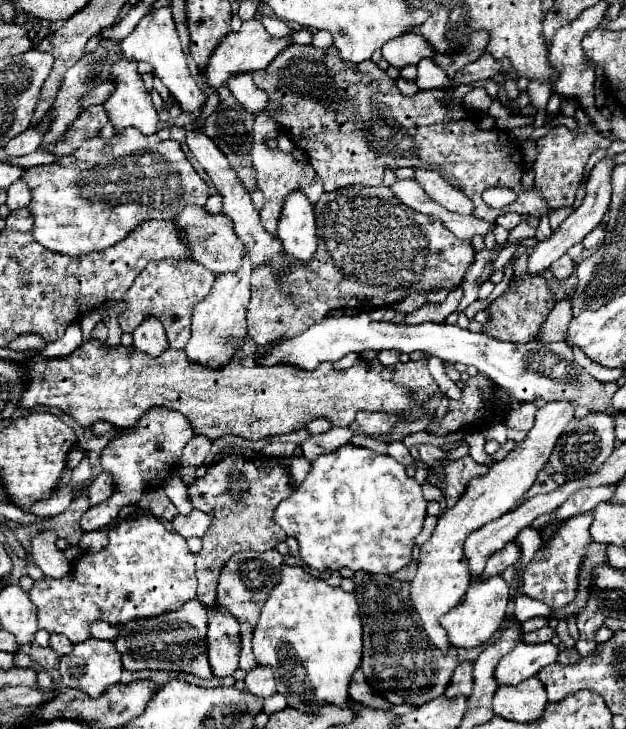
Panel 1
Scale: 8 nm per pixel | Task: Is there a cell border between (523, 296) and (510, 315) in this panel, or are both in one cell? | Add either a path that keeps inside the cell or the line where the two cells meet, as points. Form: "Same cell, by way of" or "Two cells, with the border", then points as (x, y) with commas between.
Same cell, by way of (518, 307)

